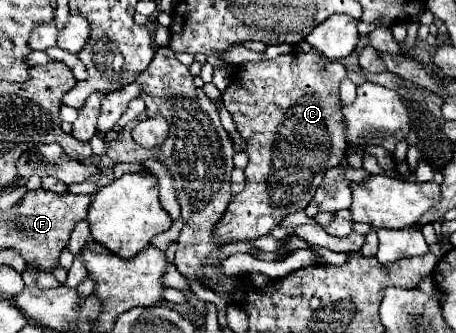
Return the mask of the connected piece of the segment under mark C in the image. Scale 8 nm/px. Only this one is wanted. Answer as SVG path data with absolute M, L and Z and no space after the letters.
M316 51L286 53L272 61L250 61L232 69L230 83L224 91L224 105L230 111L240 137L246 141L246 189L230 199L222 219L216 223L212 231L216 245L254 241L268 235L286 215L304 211L320 187L324 173L342 163L346 155L346 137L344 123L340 123L340 111L336 111L336 101L340 101L340 81L344 77L344 65L324 59L324 55L318 55Z

